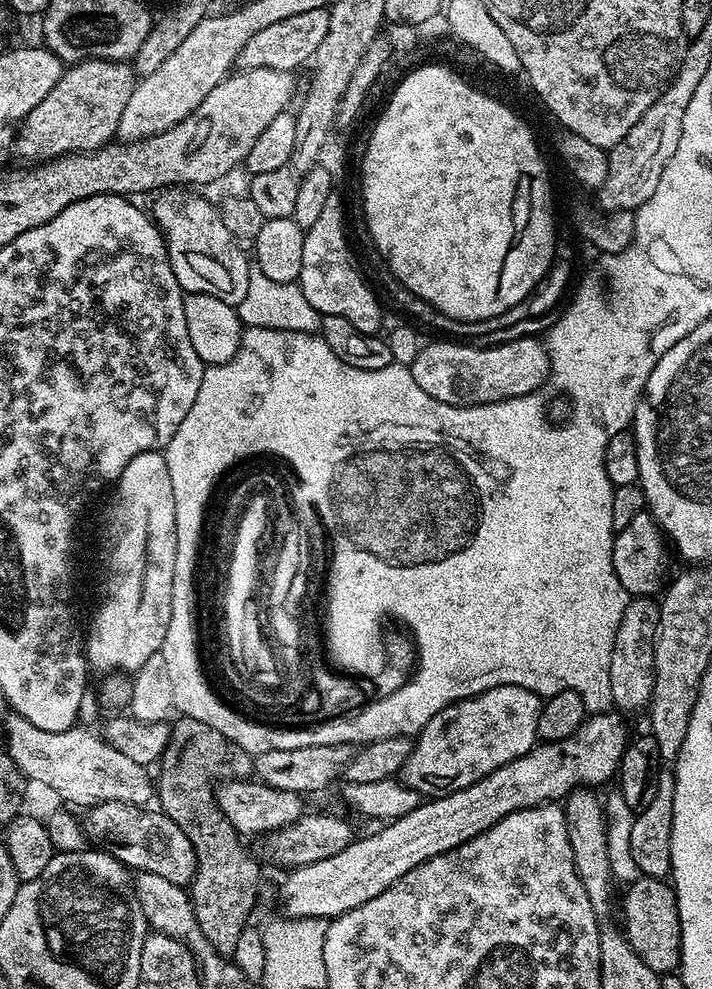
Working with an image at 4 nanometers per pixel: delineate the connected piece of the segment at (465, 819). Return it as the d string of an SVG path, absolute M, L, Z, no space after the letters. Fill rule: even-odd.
M609 710L599 714L592 714L585 719L583 724L570 734L570 738L550 740L537 743L526 754L514 758L514 762L506 762L498 770L486 774L478 782L466 786L457 792L451 792L445 796L425 799L418 807L408 814L398 817L396 820L388 820L377 832L369 836L353 839L346 850L339 854L333 854L330 858L322 858L322 862L307 864L301 868L291 869L288 876L280 884L280 908L285 917L294 919L322 919L331 921L333 918L354 910L354 906L362 906L362 902L370 902L370 898L378 898L382 890L390 890L402 874L410 874L414 866L426 862L443 852L454 850L462 846L462 842L470 842L478 834L490 830L494 822L506 818L514 810L533 808L538 804L563 801L575 788L581 786L597 786L604 784L608 779L617 775L620 759L630 739L630 733L624 729L621 713Z

